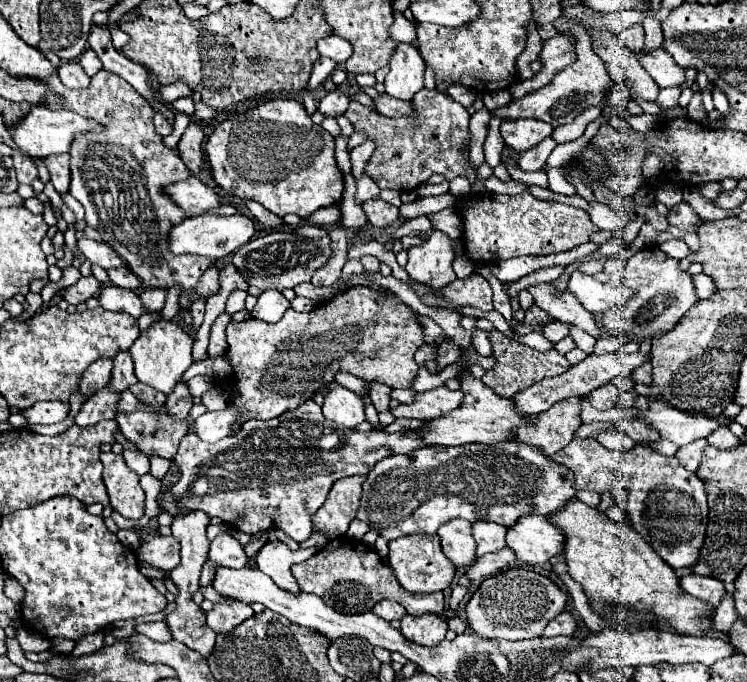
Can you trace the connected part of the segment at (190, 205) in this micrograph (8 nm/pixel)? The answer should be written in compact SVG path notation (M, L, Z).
M189 176L183 182L165 186L163 194L167 194L167 198L171 198L171 202L175 202L175 206L179 206L181 210L185 210L191 216L201 216L221 204L221 198L215 194L215 190L205 186L195 176Z

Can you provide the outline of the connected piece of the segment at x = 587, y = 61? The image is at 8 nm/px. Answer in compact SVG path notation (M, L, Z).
M561 14L553 22L553 26L555 26L555 30L559 34L571 30L575 34L575 38L579 38L579 42L575 46L577 48L577 60L571 66L567 66L561 72L557 72L555 78L553 78L553 82L547 84L547 86L543 86L543 88L539 88L535 94L527 94L523 98L519 98L519 100L515 100L515 102L499 108L497 110L499 118L509 118L509 120L535 118L535 120L543 120L543 122L551 124L553 128L557 128L561 124L571 124L573 118L577 114L581 114L587 106L601 106L603 94L605 94L607 86L613 88L613 80L611 80L611 76L609 76L603 60L591 50L591 40L587 38L585 26L579 20L575 20L575 18L567 16L567 14Z

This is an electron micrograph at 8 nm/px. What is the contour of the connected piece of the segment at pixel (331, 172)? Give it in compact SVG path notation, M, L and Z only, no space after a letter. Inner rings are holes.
M273 98L247 110L245 114L227 118L213 130L205 144L205 150L213 166L213 180L227 194L237 196L245 202L255 200L279 218L289 212L305 218L311 212L323 206L333 206L341 200L343 174L335 162L335 138L327 130L323 130L323 126L313 124L303 104L293 98Z

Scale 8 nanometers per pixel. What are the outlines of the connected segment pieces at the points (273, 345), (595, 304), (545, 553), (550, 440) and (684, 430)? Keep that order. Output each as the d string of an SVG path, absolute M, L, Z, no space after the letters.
M353 286L337 294L335 298L315 306L307 314L289 308L275 324L257 318L249 318L243 322L231 320L227 324L227 344L229 348L225 354L233 366L231 388L235 390L229 406L243 408L243 414L239 414L239 422L235 422L235 426L231 428L231 434L237 434L247 420L275 418L311 400L317 390L327 392L329 386L335 382L337 372L347 372L365 382L379 382L389 388L409 388L419 368L413 356L425 342L421 324L417 322L415 314L411 314L411 308L403 304L393 292L379 294L367 286Z
M575 270L571 274L569 290L571 290L571 294L575 294L579 298L579 302L587 310L591 310L597 316L615 306L623 306L623 302L627 302L627 298L635 296L635 290L631 290L627 286L615 288L611 284L603 284L603 282L595 280L593 276L581 274L579 270Z
M523 516L515 526L507 528L507 546L515 552L517 560L525 564L543 564L561 552L563 532L545 516Z
M569 398L537 414L531 426L519 426L513 440L537 446L543 454L551 456L573 440L581 424L581 398Z
M663 400L651 402L649 410L639 416L643 416L645 422L661 434L661 438L671 440L677 446L685 446L693 440L707 438L721 426L715 418L687 414L675 406L665 404Z

